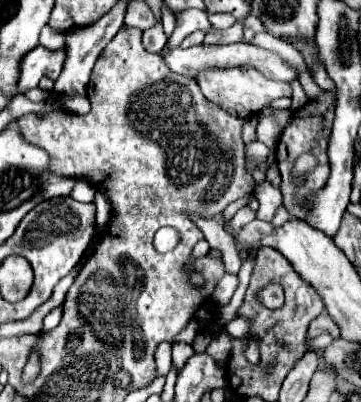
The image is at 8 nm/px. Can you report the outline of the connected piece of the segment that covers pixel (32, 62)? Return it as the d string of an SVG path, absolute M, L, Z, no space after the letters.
M37 47L37 49L29 51L19 63L21 75L19 75L19 81L17 81L17 91L25 93L29 89L35 89L43 75L57 79L59 73L61 73L63 61L65 61L65 49L53 53L45 47Z

